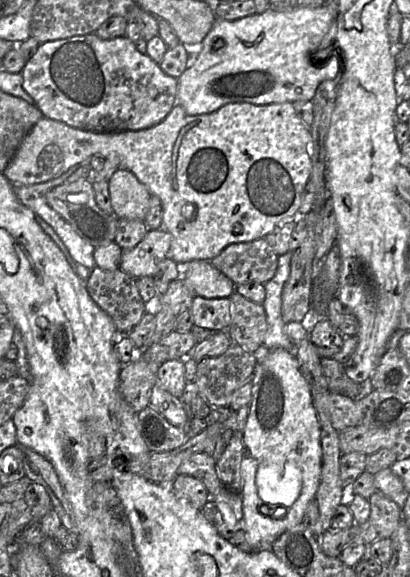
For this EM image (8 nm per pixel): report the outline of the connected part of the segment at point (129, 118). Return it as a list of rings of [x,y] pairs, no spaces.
[[[96,33],[40,43],[21,71],[22,87],[43,117],[95,132],[125,132],[160,123],[177,103],[178,79],[167,75],[147,54],[140,53],[125,35],[102,39]]]

